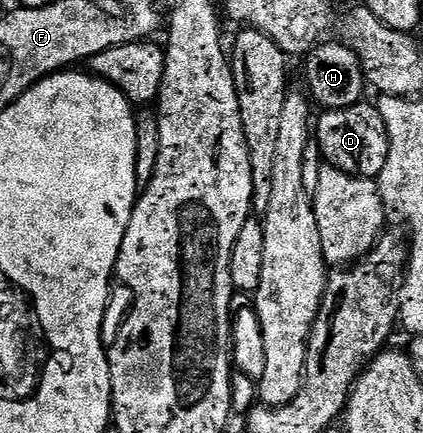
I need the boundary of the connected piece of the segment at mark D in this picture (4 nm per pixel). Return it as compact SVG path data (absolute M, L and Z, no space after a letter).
M362 101L349 108L326 110L315 123L315 141L320 145L326 164L344 173L374 180L386 166L390 137L378 106Z

